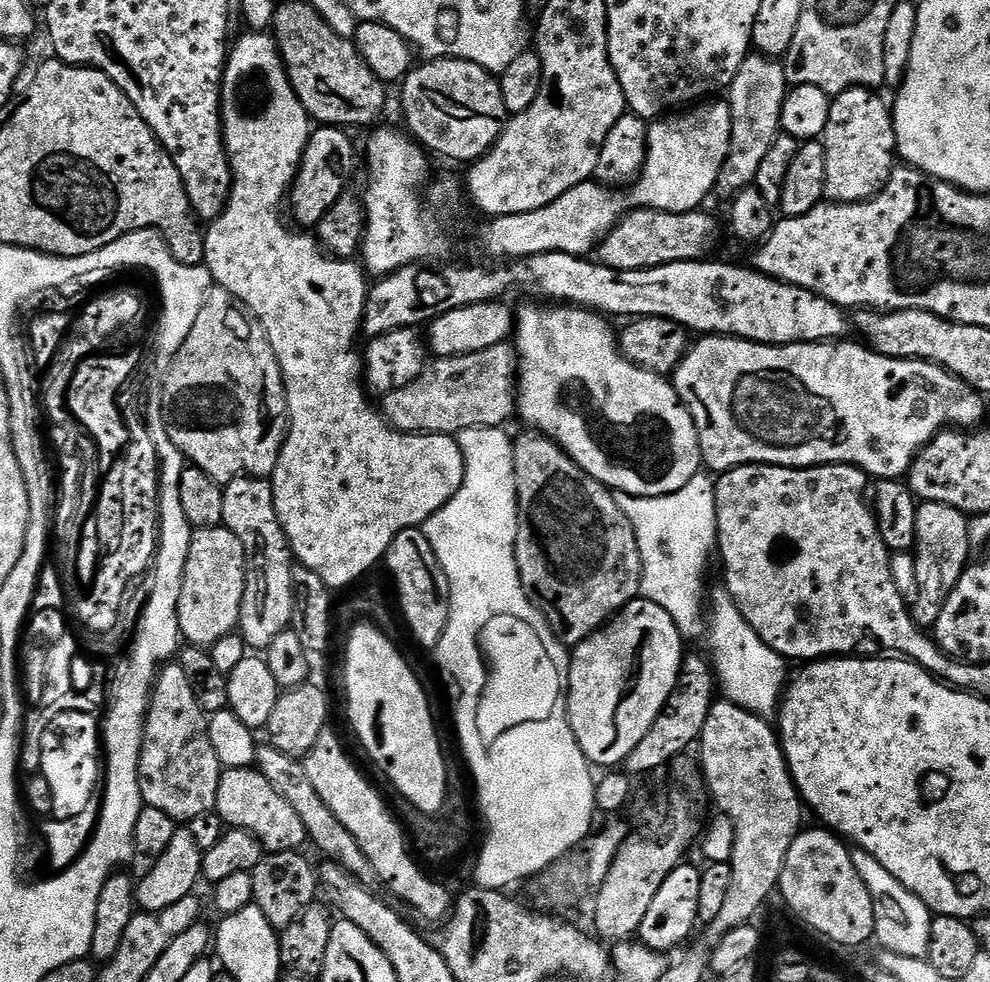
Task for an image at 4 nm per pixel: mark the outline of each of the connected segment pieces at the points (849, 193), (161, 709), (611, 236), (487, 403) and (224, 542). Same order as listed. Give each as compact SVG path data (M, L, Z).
M851 88L831 97L826 118L826 130L822 143L826 150L826 186L824 200L837 204L861 204L877 196L888 185L893 168L898 164L896 150L896 131L892 121L889 101L880 97L879 91L871 88Z
M178 662L165 663L157 675L156 683L152 685L152 700L148 703L148 713L144 718L138 774L145 805L154 810L162 810L162 814L170 814L170 818L177 822L198 818L198 814L206 814L215 809L221 771L218 754L214 754L214 746L210 746L208 716L198 706L194 686L190 678L186 678L186 670Z
M653 208L629 211L598 245L599 263L614 270L642 270L683 260L703 260L716 244L716 220L704 210L659 212Z
M502 343L478 354L433 359L417 380L382 398L382 415L398 432L456 438L471 428L504 428L516 412L517 395L518 357Z
M219 527L219 528L197 528L193 531L192 541L190 542L190 554L186 554L186 570L184 571L184 581L182 582L182 598L178 598L178 626L180 627L181 637L189 645L198 648L211 649L214 642L218 642L222 638L233 635L237 631L238 625L240 623L240 603L244 597L244 547L242 542L233 534L229 528Z

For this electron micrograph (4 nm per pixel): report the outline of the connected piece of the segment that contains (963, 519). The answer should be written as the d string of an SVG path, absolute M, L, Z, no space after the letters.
M921 503L917 507L914 549L917 586L910 611L912 621L922 629L928 630L936 625L938 614L942 614L942 606L946 606L946 598L950 598L954 586L958 586L958 578L962 578L965 568L970 563L968 551L973 551L974 546L970 542L968 521L969 517L954 510L954 506Z

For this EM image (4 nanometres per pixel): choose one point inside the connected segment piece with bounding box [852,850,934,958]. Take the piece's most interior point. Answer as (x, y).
(903, 922)

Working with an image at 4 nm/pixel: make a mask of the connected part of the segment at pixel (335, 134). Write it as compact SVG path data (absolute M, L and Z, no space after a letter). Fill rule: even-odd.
M320 126L309 135L308 145L300 159L300 168L290 189L292 216L301 229L315 229L316 224L322 222L326 210L330 210L330 206L334 206L334 202L338 202L338 198L349 191L348 179L356 168L356 148L348 136L351 135L339 126Z

